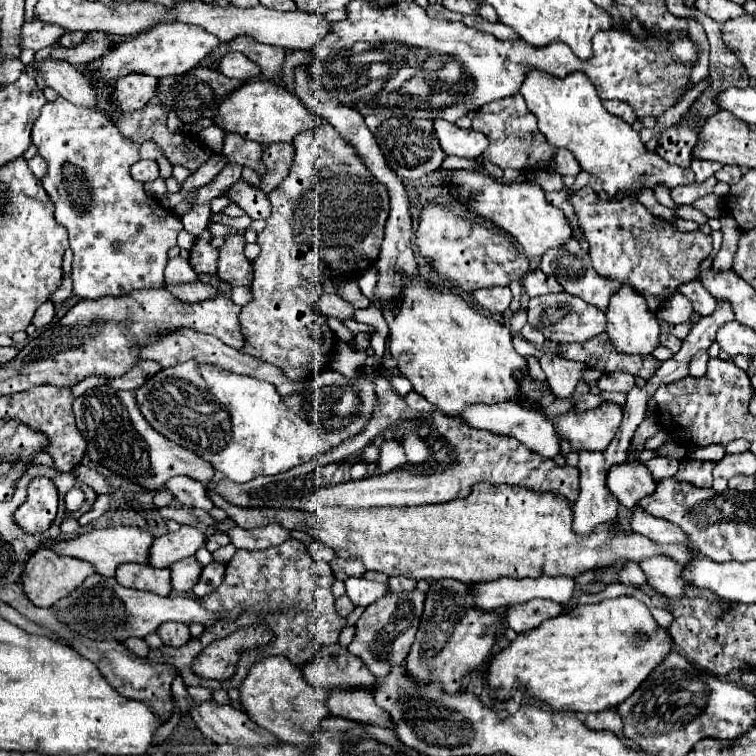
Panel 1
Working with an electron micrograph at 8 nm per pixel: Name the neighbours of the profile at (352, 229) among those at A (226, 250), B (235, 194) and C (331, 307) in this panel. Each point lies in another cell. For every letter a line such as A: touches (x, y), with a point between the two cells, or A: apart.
A: touches (252, 273)
B: touches (270, 207)
C: touches (315, 309)

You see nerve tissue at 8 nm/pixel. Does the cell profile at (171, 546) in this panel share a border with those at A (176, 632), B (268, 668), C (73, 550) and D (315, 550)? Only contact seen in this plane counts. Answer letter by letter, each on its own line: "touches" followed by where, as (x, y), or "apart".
A: apart
B: apart
C: touches (150, 548)
D: apart

